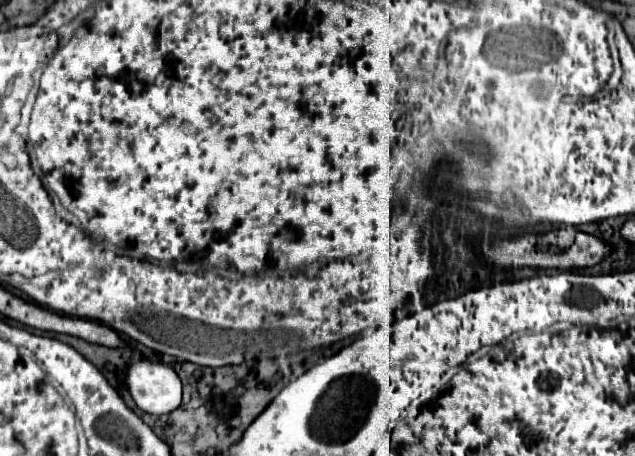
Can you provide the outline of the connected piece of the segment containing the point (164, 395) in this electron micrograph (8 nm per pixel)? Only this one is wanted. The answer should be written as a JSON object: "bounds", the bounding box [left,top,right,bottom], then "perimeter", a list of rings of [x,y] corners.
{"bounds":[127,360,181,416],"perimeter":[[[151,360],[133,362],[127,372],[127,388],[143,412],[163,416],[181,406],[181,380],[167,364]]]}

